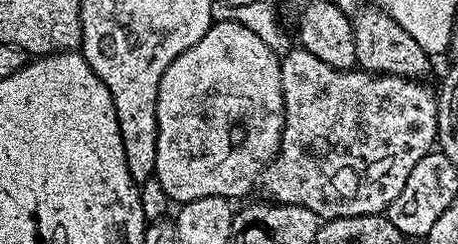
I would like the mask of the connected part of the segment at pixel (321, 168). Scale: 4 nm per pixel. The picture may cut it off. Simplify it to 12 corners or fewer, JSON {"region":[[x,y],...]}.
{"region":[[279,57],[269,201],[383,213],[436,144],[420,80]]}

